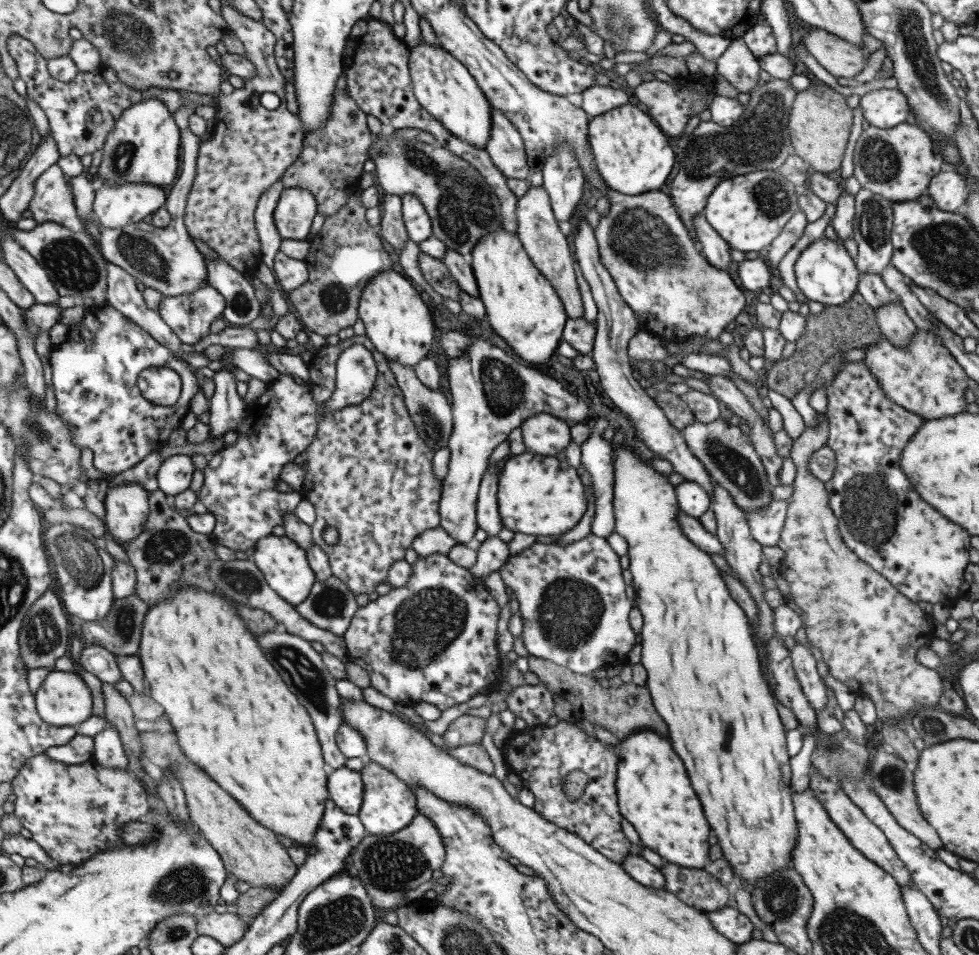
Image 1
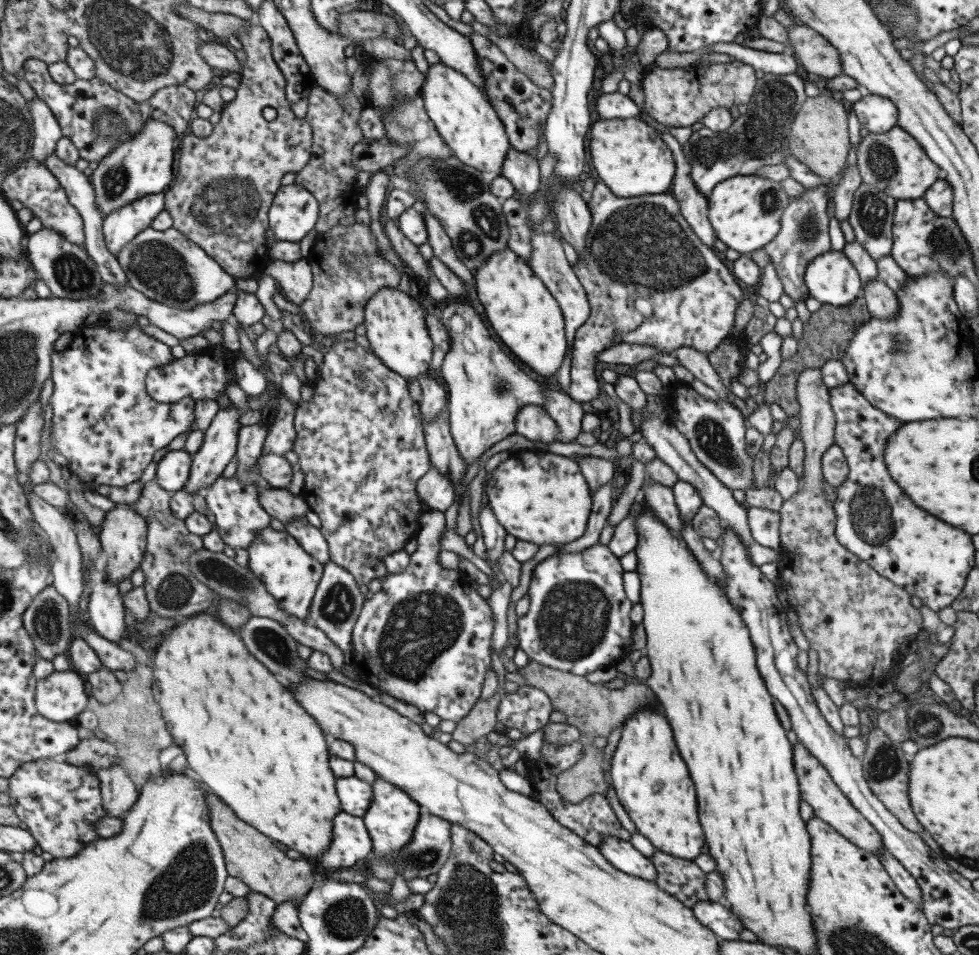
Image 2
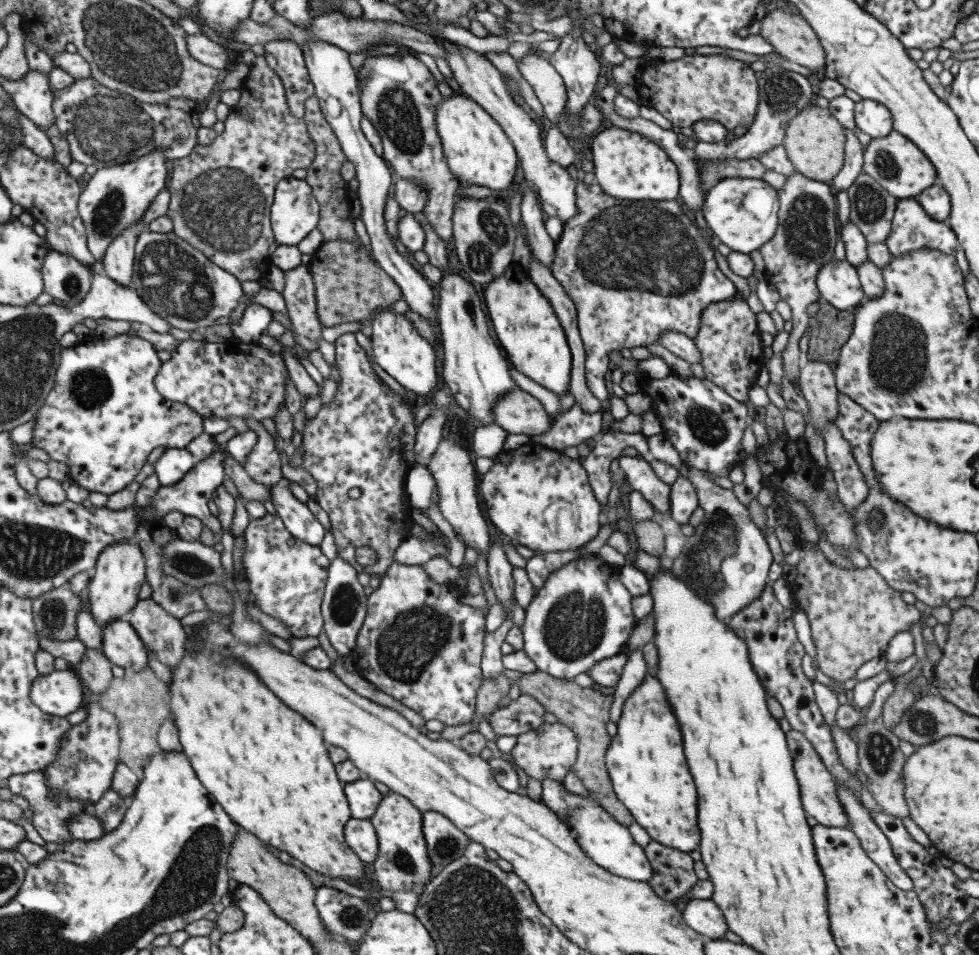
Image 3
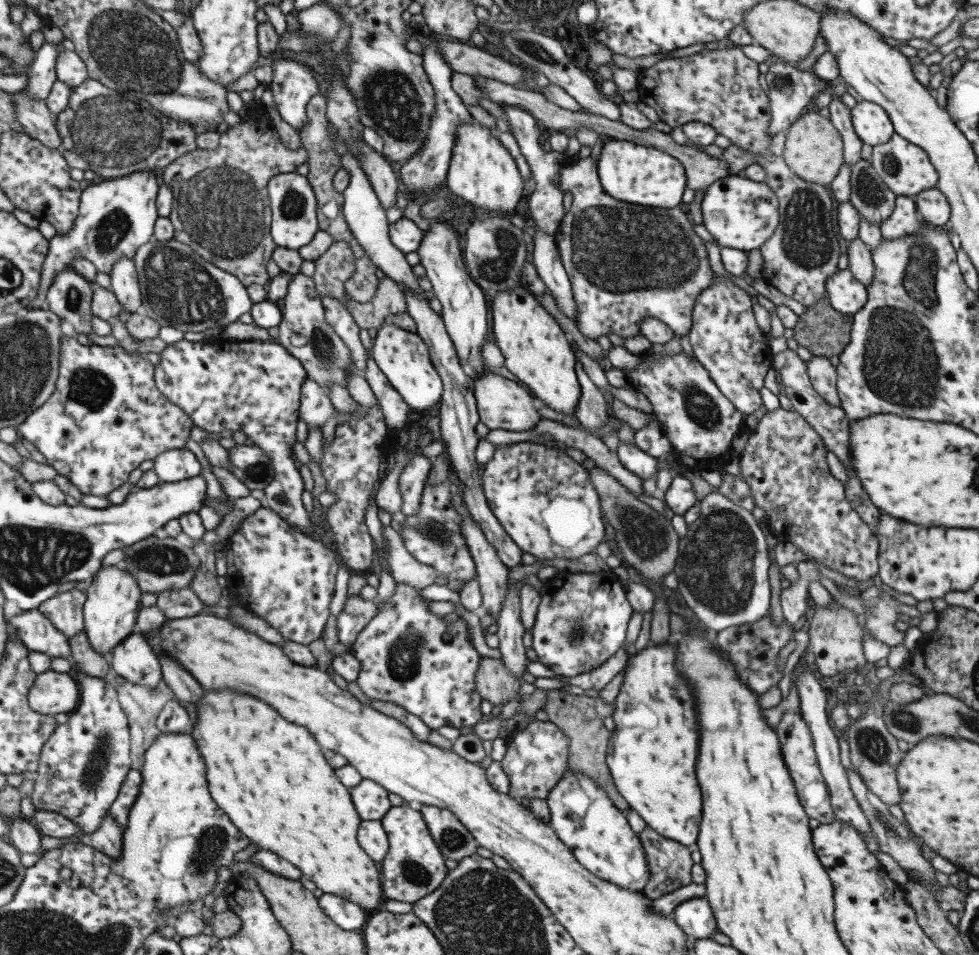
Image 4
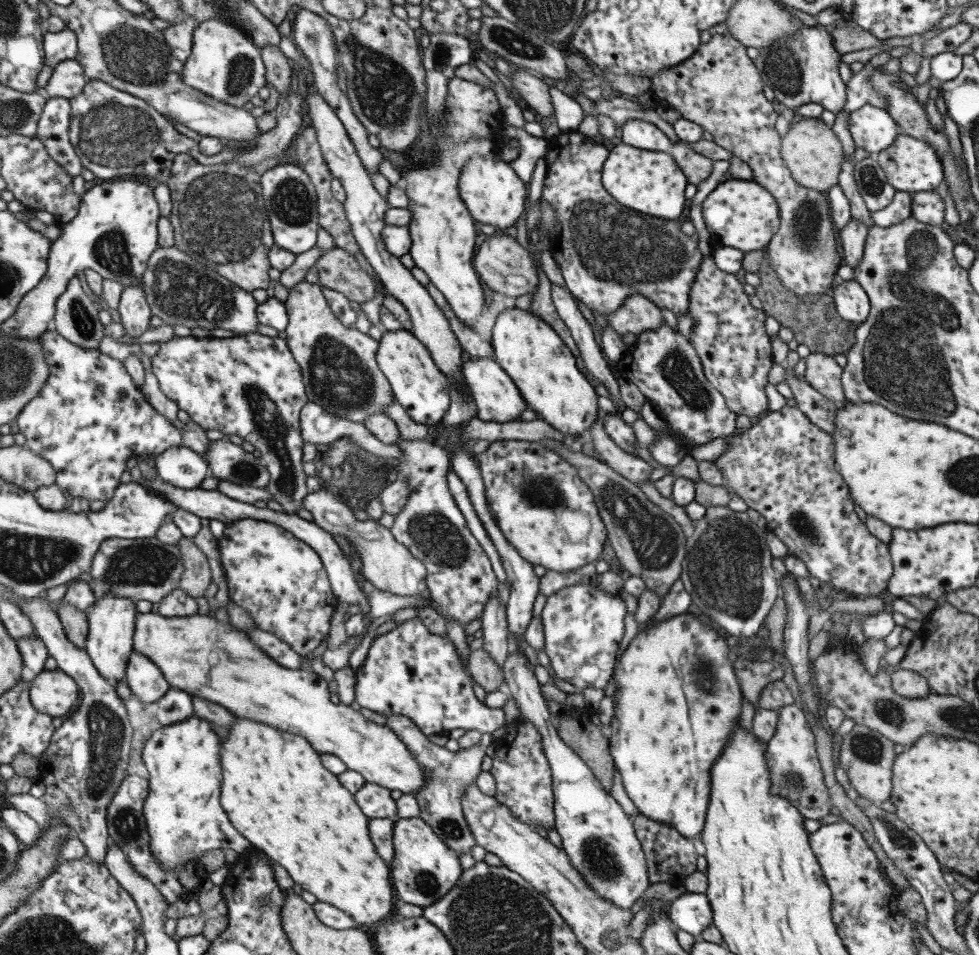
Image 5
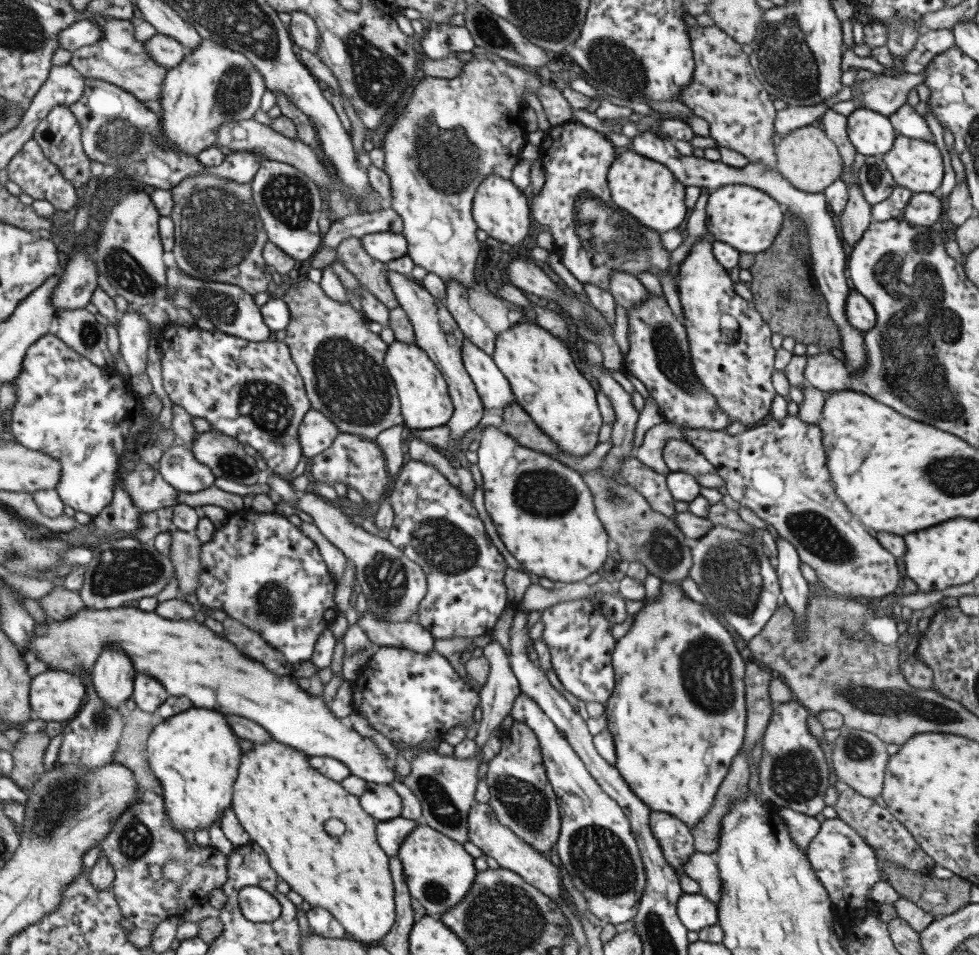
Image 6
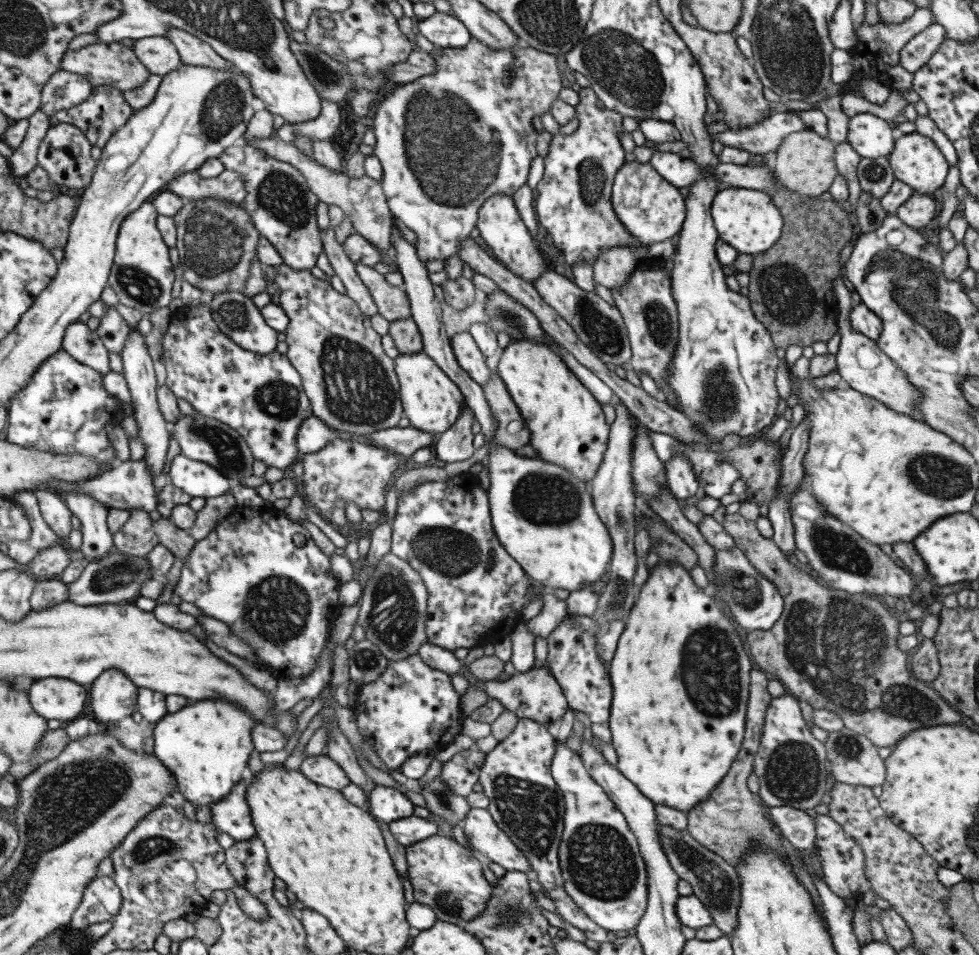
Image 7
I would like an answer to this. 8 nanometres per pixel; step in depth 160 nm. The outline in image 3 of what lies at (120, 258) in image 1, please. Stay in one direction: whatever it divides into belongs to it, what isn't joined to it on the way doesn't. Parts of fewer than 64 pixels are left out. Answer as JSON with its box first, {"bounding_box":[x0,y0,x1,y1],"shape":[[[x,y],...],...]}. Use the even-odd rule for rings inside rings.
{"bounding_box":[130,231,242,331],"shape":[[[141,231],[134,244],[130,287],[169,327],[201,331],[218,318],[229,317],[242,297],[237,278],[212,264],[196,248],[172,232]]]}

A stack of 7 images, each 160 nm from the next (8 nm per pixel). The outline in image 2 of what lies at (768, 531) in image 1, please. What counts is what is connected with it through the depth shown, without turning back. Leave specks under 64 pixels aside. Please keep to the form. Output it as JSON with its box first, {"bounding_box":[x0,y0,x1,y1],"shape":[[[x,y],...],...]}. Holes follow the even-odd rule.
{"bounding_box":[746,506,781,554],"shape":[[[746,506],[746,511],[752,540],[781,554],[778,511],[755,508],[754,506]]]}

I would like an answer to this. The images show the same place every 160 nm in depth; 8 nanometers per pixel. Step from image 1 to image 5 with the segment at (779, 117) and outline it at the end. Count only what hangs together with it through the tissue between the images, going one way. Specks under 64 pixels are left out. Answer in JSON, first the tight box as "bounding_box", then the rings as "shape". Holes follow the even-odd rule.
{"bounding_box":[752,25,846,115],"shape":[[[801,25],[784,43],[775,41],[769,48],[759,49],[759,56],[752,60],[760,73],[762,83],[771,88],[775,105],[795,110],[802,104],[816,102],[834,115],[844,107],[846,85],[837,73],[839,54],[832,47],[830,32],[823,25]]]}

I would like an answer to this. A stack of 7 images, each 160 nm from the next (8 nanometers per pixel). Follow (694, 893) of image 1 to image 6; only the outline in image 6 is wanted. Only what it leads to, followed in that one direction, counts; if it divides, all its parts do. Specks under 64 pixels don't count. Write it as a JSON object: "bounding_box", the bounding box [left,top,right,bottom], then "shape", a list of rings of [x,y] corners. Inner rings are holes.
{"bounding_box":[648,812,695,875],"shape":[[[649,812],[648,823],[661,847],[663,858],[680,875],[684,862],[695,851],[690,828],[663,812]]]}

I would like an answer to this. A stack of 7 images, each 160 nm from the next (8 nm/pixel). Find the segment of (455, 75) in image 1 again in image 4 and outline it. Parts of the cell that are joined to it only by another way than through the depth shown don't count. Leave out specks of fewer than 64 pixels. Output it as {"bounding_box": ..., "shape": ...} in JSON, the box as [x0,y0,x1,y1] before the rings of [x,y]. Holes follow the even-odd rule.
{"bounding_box":[446,118,523,215],"shape":[[[473,118],[458,124],[446,172],[447,188],[473,207],[511,215],[523,192],[523,179],[507,149]]]}

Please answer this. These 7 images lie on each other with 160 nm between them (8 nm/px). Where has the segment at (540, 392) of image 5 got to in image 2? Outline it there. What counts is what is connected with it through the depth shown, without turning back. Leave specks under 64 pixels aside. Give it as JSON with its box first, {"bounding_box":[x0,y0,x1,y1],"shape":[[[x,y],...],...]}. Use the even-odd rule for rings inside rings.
{"bounding_box":[473,248,568,376],"shape":[[[508,248],[495,251],[473,274],[474,290],[485,318],[499,340],[518,358],[541,376],[553,376],[565,356],[568,344],[564,322],[557,302],[522,257]]]}

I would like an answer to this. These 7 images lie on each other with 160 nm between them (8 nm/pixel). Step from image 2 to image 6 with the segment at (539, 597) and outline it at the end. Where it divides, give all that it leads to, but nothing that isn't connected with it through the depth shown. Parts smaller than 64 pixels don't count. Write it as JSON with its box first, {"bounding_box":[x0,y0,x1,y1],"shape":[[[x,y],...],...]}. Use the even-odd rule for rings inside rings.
{"bounding_box":[541,598,615,705],"shape":[[[582,598],[563,601],[541,612],[542,639],[550,654],[550,666],[563,688],[585,702],[602,705],[615,688],[611,653],[615,639],[609,633],[613,622],[607,620],[594,600]]]}

